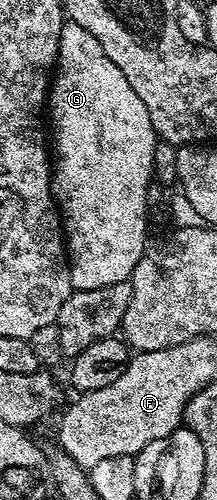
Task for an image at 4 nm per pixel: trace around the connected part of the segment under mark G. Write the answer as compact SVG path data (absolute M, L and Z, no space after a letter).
M69 19L60 30L58 62L48 93L48 124L52 129L50 190L64 221L71 289L96 290L100 286L112 286L112 282L129 280L146 249L146 191L154 175L152 154L160 141L154 135L148 109L140 102L136 90L132 90L128 78L104 54L104 46L84 26Z

